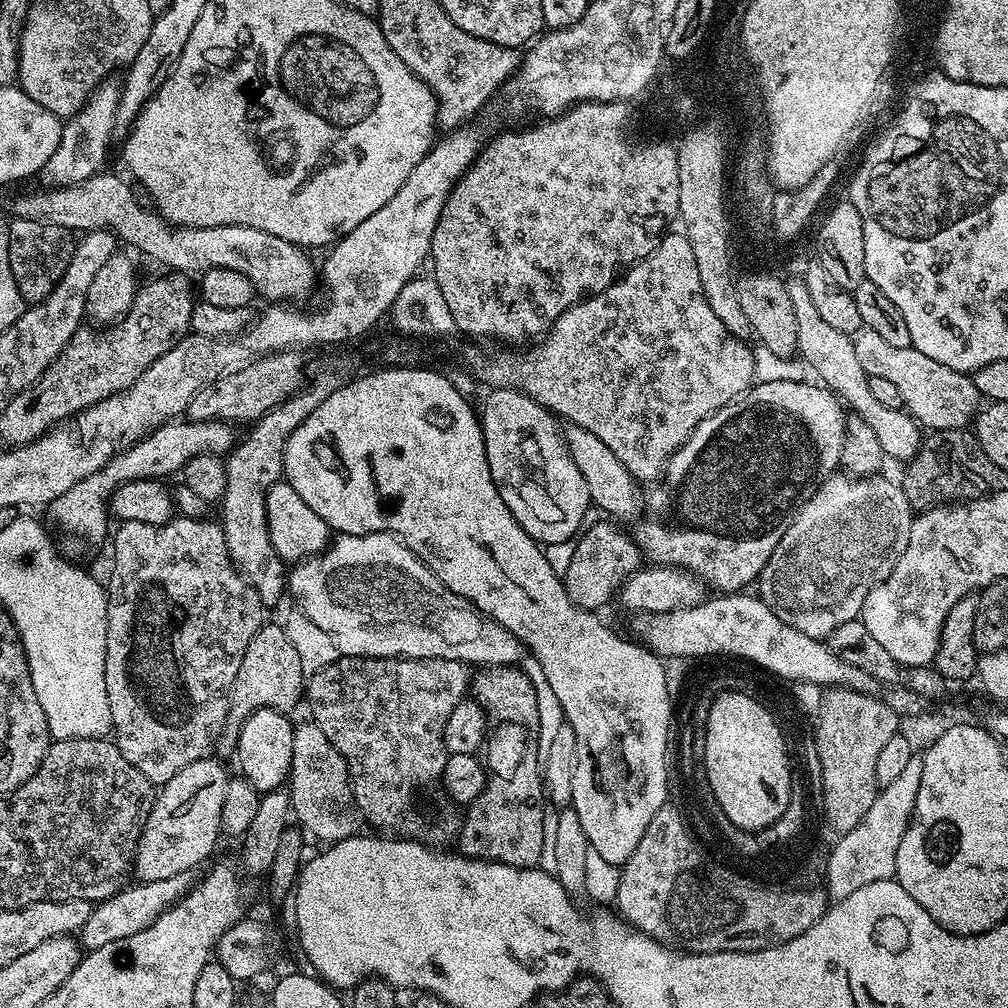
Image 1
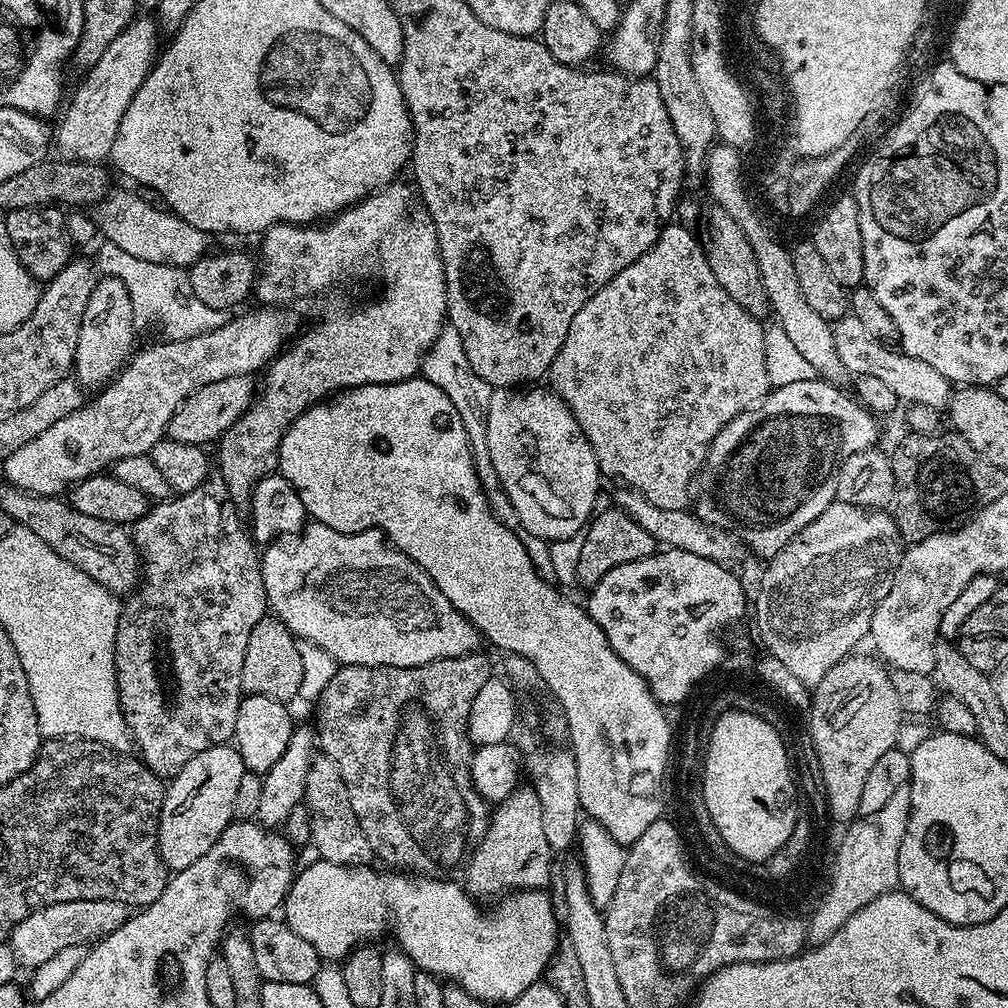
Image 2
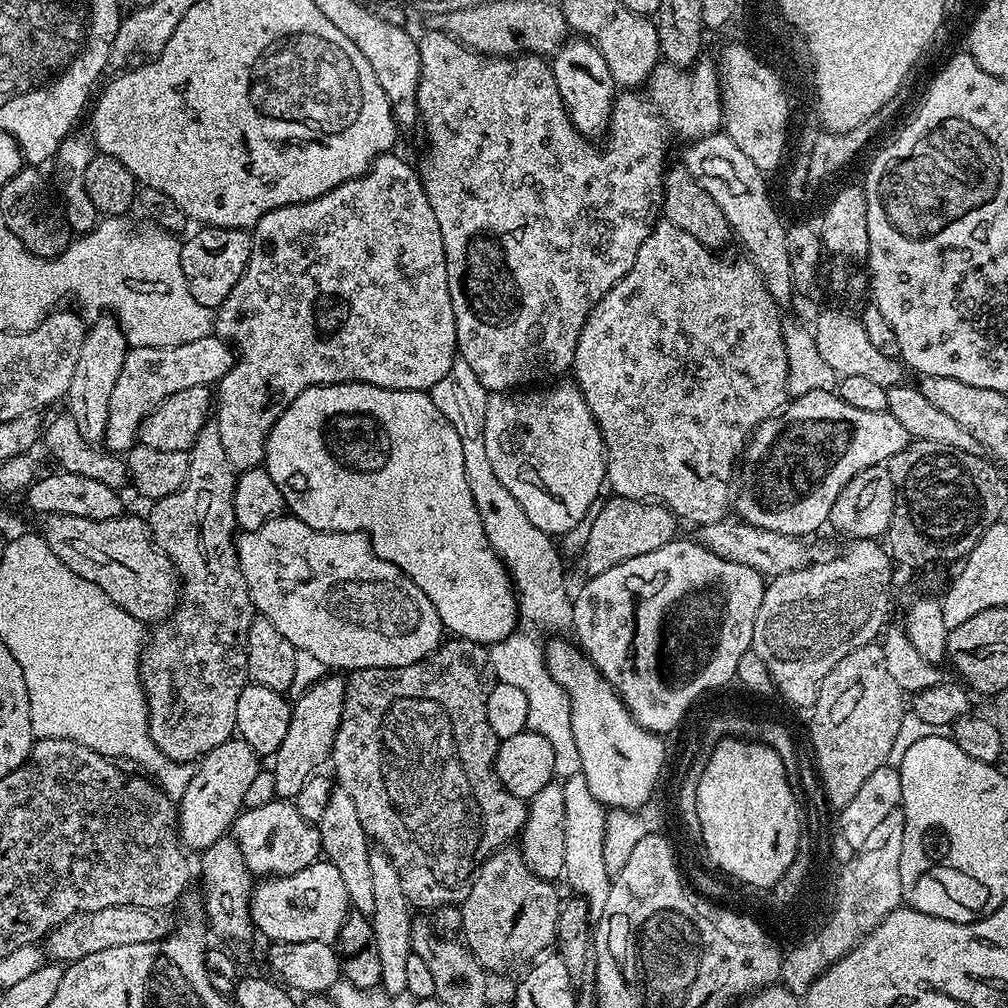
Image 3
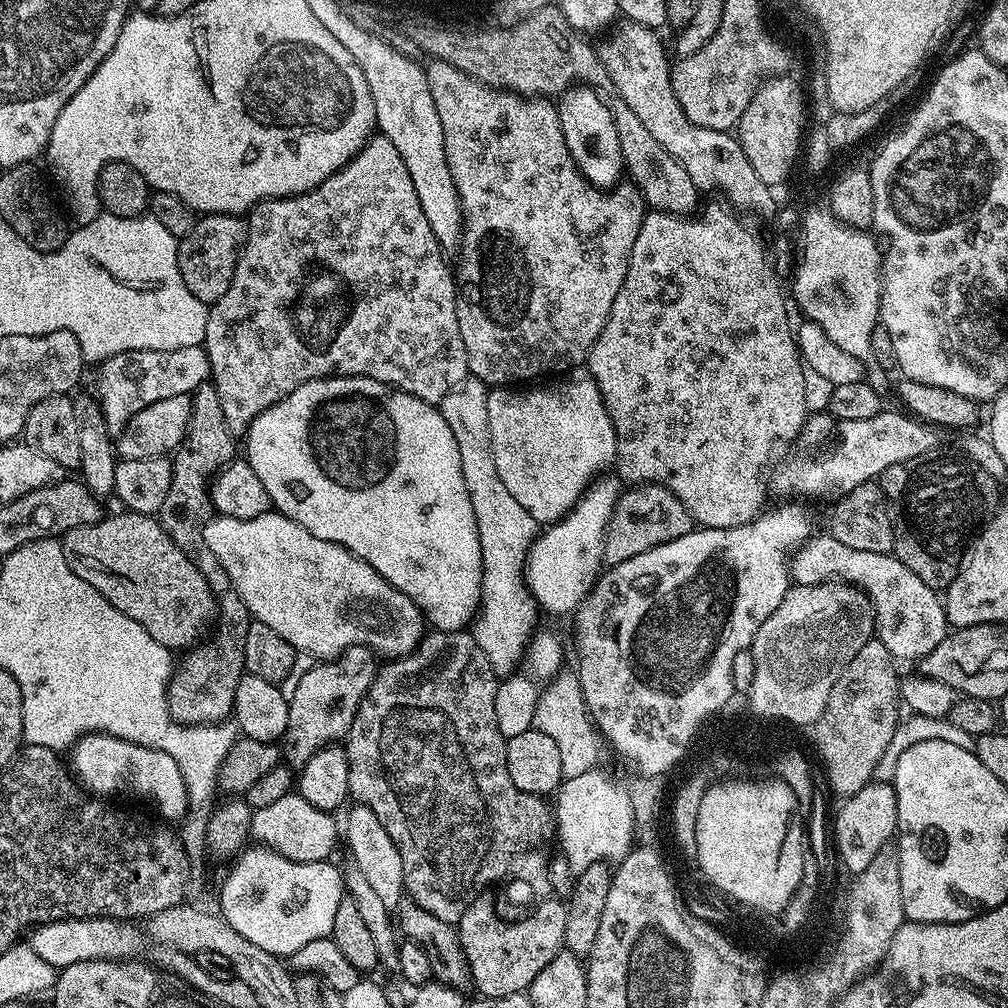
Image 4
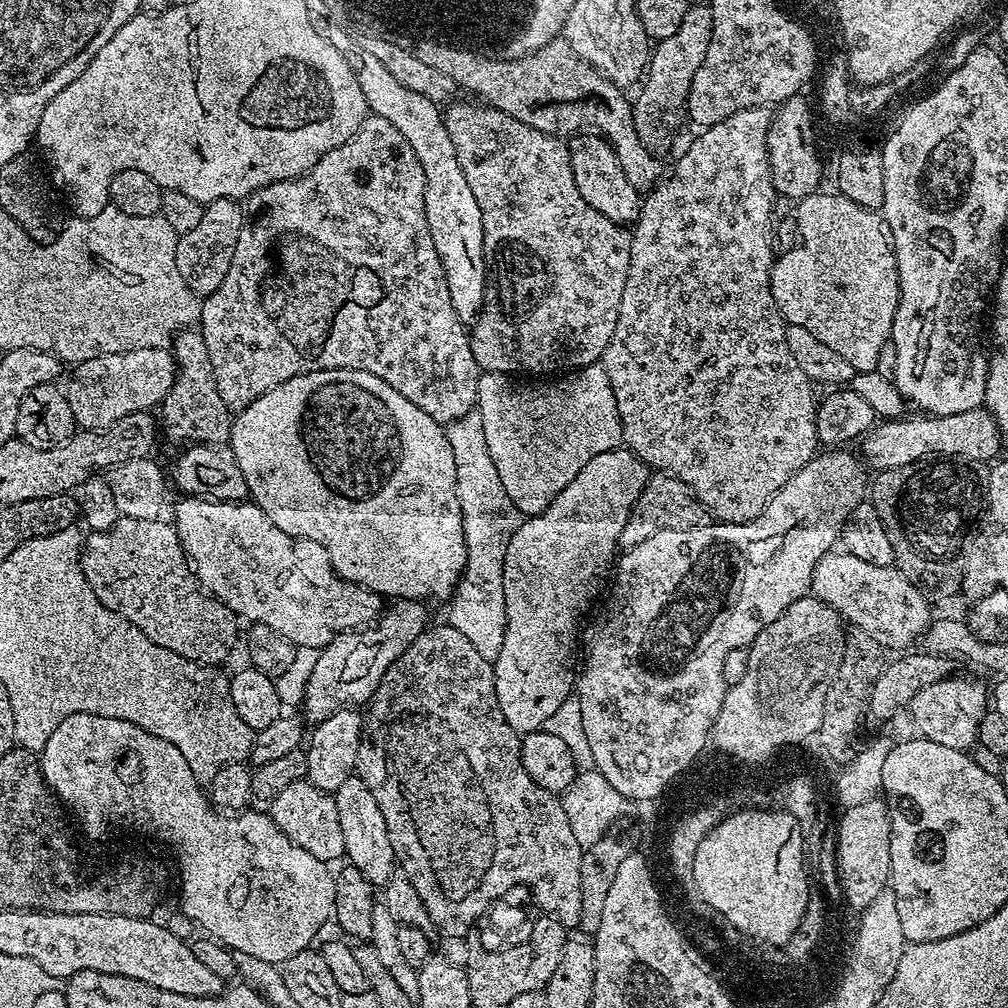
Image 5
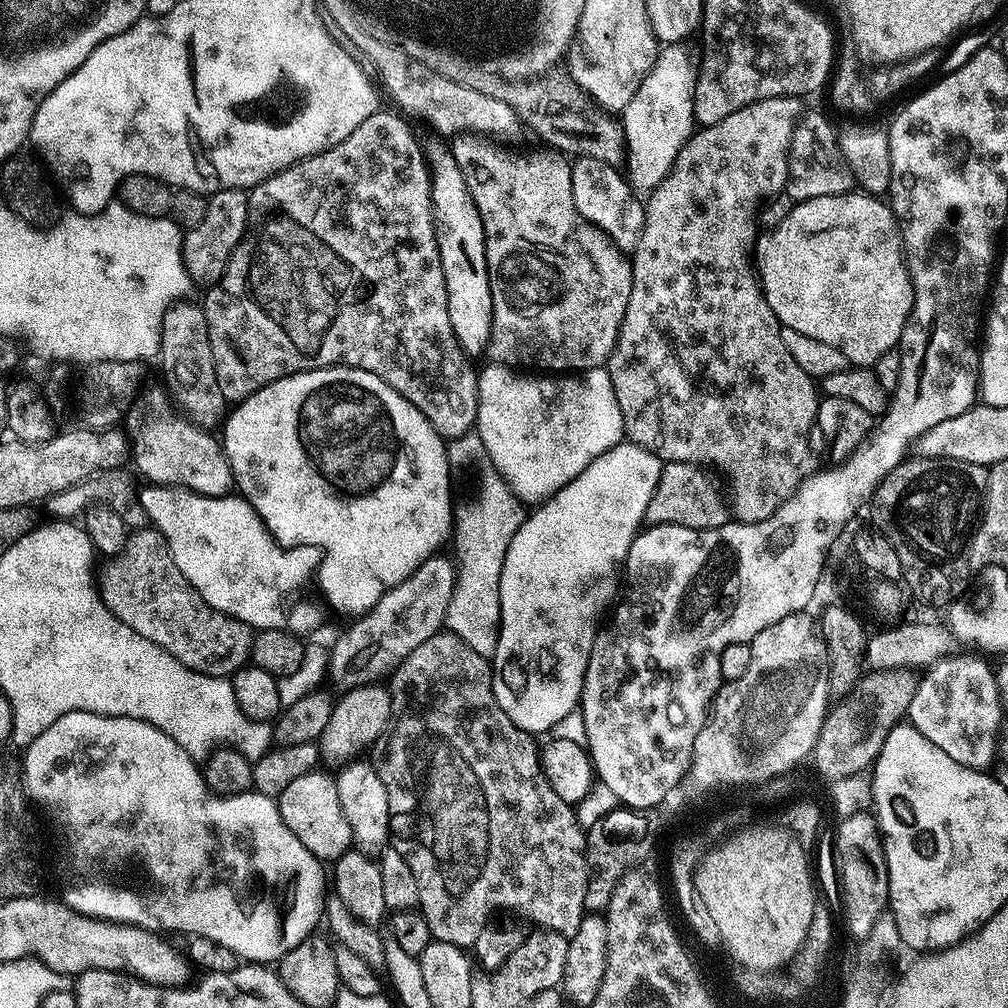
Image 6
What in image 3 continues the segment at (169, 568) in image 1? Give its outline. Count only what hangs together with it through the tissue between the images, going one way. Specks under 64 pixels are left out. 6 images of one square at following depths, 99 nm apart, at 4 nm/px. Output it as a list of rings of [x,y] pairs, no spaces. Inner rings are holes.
[[[209,422],[198,430],[198,438],[194,438],[188,458],[190,470],[188,477],[182,487],[177,492],[170,494],[166,498],[155,501],[151,505],[146,523],[148,533],[152,535],[152,540],[157,548],[166,554],[166,558],[176,568],[177,577],[182,581],[180,589],[180,599],[178,607],[172,611],[167,620],[160,621],[151,629],[146,643],[140,653],[140,683],[144,686],[144,697],[148,703],[148,725],[150,726],[150,738],[154,738],[154,746],[162,750],[166,758],[176,761],[177,764],[187,764],[189,762],[199,761],[210,750],[222,746],[222,742],[233,739],[236,732],[236,715],[238,714],[238,694],[242,694],[245,684],[249,683],[248,678],[248,635],[250,626],[256,619],[258,613],[256,607],[252,604],[250,590],[246,586],[246,578],[242,578],[242,570],[238,562],[236,553],[236,542],[238,539],[238,529],[236,526],[236,515],[234,514],[234,490],[236,489],[236,477],[238,475],[233,468],[230,458],[226,458],[226,450],[222,447],[222,434],[218,434],[218,426],[215,422]]]

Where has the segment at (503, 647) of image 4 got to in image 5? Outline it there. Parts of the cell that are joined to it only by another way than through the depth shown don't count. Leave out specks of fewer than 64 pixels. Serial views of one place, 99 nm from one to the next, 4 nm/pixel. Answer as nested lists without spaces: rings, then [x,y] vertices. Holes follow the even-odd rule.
[[[475,410],[468,412],[466,415],[460,416],[458,419],[451,421],[451,423],[447,425],[446,431],[448,433],[448,441],[450,442],[450,454],[454,454],[454,478],[456,479],[456,493],[458,494],[458,506],[462,510],[462,530],[464,531],[464,549],[466,550],[464,575],[460,577],[456,585],[456,591],[454,595],[451,597],[450,605],[452,604],[452,609],[449,610],[448,616],[446,616],[446,620],[447,623],[452,625],[452,628],[454,630],[458,630],[458,634],[464,635],[465,638],[468,639],[470,643],[472,643],[472,645],[474,646],[474,650],[478,650],[478,654],[482,654],[482,658],[486,658],[487,660],[495,662],[495,660],[498,658],[498,654],[502,650],[502,642],[506,638],[506,630],[508,629],[508,618],[506,612],[506,594],[504,593],[504,563],[506,562],[506,550],[510,546],[510,538],[514,538],[514,534],[517,532],[518,529],[520,529],[520,525],[522,523],[522,514],[518,510],[518,506],[514,506],[514,502],[510,502],[510,494],[506,494],[506,486],[502,486],[502,478],[498,478],[498,469],[494,466],[494,458],[490,458],[490,446],[486,446],[486,434],[482,430],[482,414]]]

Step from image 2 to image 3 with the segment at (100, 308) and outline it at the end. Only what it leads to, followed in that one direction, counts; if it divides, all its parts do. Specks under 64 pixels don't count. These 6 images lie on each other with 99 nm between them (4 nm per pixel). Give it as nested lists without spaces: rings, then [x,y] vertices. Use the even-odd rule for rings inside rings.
[[[97,316],[100,317],[93,324],[91,321],[87,325],[82,351],[74,365],[74,378],[70,378],[66,397],[66,415],[74,420],[74,426],[78,426],[78,434],[82,434],[82,438],[86,438],[86,442],[93,446],[99,445],[106,434],[106,418],[110,418],[110,394],[114,394],[114,382],[118,382],[122,362],[126,362],[130,347],[115,316]]]

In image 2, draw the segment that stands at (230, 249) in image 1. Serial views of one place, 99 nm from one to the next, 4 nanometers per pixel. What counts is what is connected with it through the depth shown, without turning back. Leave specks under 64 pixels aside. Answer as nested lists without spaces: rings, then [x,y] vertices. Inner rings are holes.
[[[109,191],[108,195],[95,205],[94,211],[96,224],[104,235],[103,239],[118,246],[118,250],[126,250],[126,254],[134,254],[134,258],[142,262],[169,264],[187,270],[210,251],[209,233],[198,226],[190,226],[190,222],[186,222],[171,210],[149,206],[142,202],[142,198],[135,191]]]

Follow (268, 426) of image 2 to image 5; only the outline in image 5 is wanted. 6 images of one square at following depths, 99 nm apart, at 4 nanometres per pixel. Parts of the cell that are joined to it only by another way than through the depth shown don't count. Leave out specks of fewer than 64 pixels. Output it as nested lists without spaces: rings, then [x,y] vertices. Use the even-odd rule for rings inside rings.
[[[371,114],[365,115],[360,129],[349,140],[326,153],[304,175],[257,188],[247,197],[242,234],[238,238],[238,246],[234,246],[234,262],[230,262],[230,270],[226,270],[222,286],[218,286],[214,294],[203,297],[198,331],[206,342],[206,350],[210,350],[210,366],[218,394],[234,414],[239,414],[246,406],[250,406],[250,402],[262,398],[262,394],[274,390],[274,386],[282,386],[282,382],[300,376],[303,372],[320,372],[324,368],[357,368],[366,374],[374,374],[374,378],[382,378],[382,382],[386,382],[386,386],[394,386],[402,398],[410,398],[418,410],[426,410],[430,418],[447,425],[473,411],[476,387],[482,375],[482,369],[476,365],[472,353],[469,329],[460,323],[450,302],[446,274],[442,270],[438,250],[434,250],[434,238],[430,238],[422,168],[418,166],[410,144],[406,138],[402,138],[402,134],[398,134],[397,128],[386,122],[386,118]]]

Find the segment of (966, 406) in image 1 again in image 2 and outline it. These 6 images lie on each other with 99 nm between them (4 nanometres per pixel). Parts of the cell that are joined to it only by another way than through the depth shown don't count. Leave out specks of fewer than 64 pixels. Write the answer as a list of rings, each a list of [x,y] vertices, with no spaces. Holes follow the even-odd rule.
[[[852,315],[844,316],[832,324],[834,346],[838,349],[838,356],[842,358],[845,373],[853,377],[862,374],[871,374],[882,381],[885,386],[894,390],[897,401],[908,400],[909,405],[921,404],[935,410],[940,410],[947,405],[953,391],[953,385],[934,366],[926,362],[918,362],[918,358],[910,358],[902,350],[893,350],[887,344],[879,344],[870,334],[866,334],[862,322]]]

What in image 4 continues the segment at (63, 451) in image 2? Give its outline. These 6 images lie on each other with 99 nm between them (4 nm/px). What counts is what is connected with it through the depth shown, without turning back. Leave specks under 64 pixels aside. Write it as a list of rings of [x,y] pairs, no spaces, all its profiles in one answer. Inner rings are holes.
[[[186,346],[182,350],[134,350],[123,352],[103,361],[100,368],[100,396],[98,403],[104,413],[109,433],[119,434],[146,406],[171,396],[186,396],[209,379],[212,363],[203,347]]]

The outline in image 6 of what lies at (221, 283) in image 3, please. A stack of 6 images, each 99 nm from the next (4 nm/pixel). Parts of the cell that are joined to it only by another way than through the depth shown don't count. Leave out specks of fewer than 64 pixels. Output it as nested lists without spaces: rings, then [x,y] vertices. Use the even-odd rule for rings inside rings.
[[[227,188],[208,196],[206,214],[198,226],[183,233],[182,258],[184,269],[193,285],[211,286],[217,284],[240,244],[240,239],[248,231],[248,192],[242,188]]]

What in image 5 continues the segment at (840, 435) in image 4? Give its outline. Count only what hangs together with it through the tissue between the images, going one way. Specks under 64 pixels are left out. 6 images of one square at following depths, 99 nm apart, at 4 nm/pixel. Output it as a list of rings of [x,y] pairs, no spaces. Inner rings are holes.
[[[983,407],[975,408],[962,414],[949,416],[933,416],[931,414],[916,414],[913,420],[897,418],[877,423],[867,435],[863,437],[863,459],[873,464],[873,469],[883,470],[913,464],[916,460],[929,458],[963,458],[969,462],[991,461],[999,457],[1002,451],[1000,443],[1000,428],[992,413]]]

